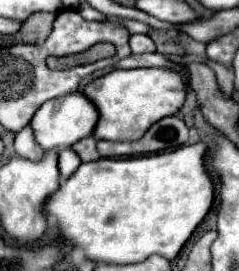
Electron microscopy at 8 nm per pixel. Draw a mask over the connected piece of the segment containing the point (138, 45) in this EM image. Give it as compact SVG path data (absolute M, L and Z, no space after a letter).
M130 35L130 49L132 53L146 53L146 51L156 51L154 41L148 35Z

